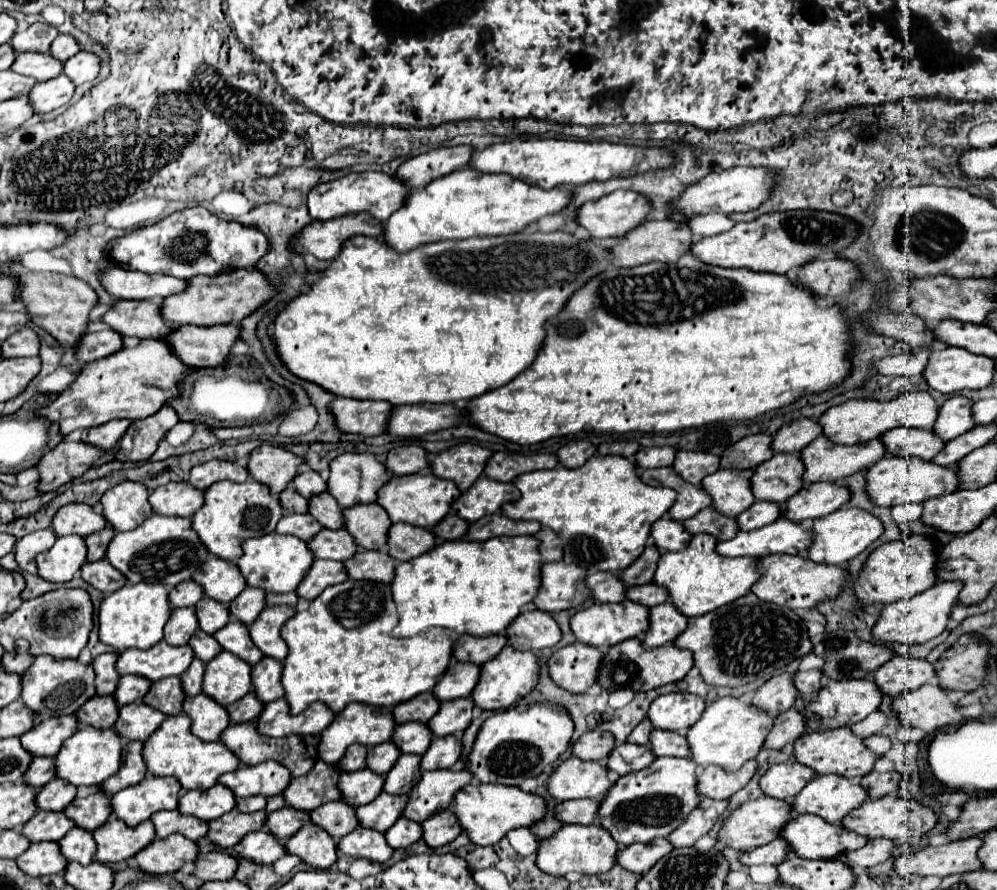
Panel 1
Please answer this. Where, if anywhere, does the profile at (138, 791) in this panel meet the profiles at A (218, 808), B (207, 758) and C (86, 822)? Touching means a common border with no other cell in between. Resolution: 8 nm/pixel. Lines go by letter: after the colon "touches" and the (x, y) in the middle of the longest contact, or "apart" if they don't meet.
A: touches (179, 800)
B: touches (169, 776)
C: touches (111, 806)

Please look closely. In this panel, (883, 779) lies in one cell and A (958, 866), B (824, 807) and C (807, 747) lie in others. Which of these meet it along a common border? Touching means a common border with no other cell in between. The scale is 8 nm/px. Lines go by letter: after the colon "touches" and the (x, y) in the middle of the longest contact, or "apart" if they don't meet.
A: apart
B: touches (864, 788)
C: touches (866, 774)

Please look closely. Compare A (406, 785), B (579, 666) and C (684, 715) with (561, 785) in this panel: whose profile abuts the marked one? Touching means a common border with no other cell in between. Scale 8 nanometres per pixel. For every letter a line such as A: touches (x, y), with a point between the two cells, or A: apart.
A: apart
B: apart
C: apart

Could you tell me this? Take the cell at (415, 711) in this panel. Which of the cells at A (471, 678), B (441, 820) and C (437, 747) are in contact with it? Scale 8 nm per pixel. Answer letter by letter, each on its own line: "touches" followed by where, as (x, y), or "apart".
A: touches (436, 696)
B: apart
C: apart

